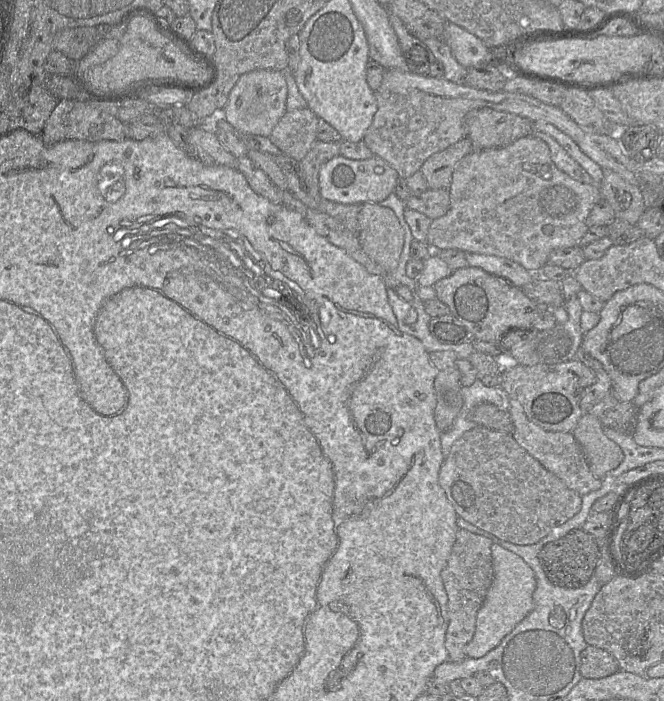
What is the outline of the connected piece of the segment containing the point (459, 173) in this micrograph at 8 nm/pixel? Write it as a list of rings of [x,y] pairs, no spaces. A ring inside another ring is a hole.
[[[533,135],[519,138],[515,142],[504,147],[472,151],[456,165],[448,191],[450,195],[449,210],[442,217],[432,220],[429,226],[426,243],[432,250],[457,249],[465,253],[500,256],[519,263],[526,270],[533,273],[540,272],[542,267],[548,263],[549,255],[554,249],[573,247],[580,244],[581,239],[589,228],[588,216],[594,205],[602,198],[600,186],[598,184],[581,183],[559,170],[551,159],[548,145],[543,140]]]

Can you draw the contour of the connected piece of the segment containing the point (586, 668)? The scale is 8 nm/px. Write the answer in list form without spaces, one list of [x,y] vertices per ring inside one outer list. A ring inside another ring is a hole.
[[[588,645],[581,652],[580,673],[586,679],[600,679],[620,670],[617,660],[607,651]]]

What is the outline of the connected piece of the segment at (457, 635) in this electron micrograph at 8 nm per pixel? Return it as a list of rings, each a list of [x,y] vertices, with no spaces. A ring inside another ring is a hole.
[[[459,529],[447,564],[442,570],[441,577],[448,598],[449,621],[445,636],[447,661],[461,662],[467,657],[465,645],[474,636],[477,613],[493,581],[492,544],[493,541],[485,536]]]

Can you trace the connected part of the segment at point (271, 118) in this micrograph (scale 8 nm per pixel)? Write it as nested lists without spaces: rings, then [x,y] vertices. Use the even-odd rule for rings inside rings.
[[[257,69],[240,76],[229,93],[221,115],[242,135],[269,137],[273,128],[287,111],[287,82],[283,72]]]

